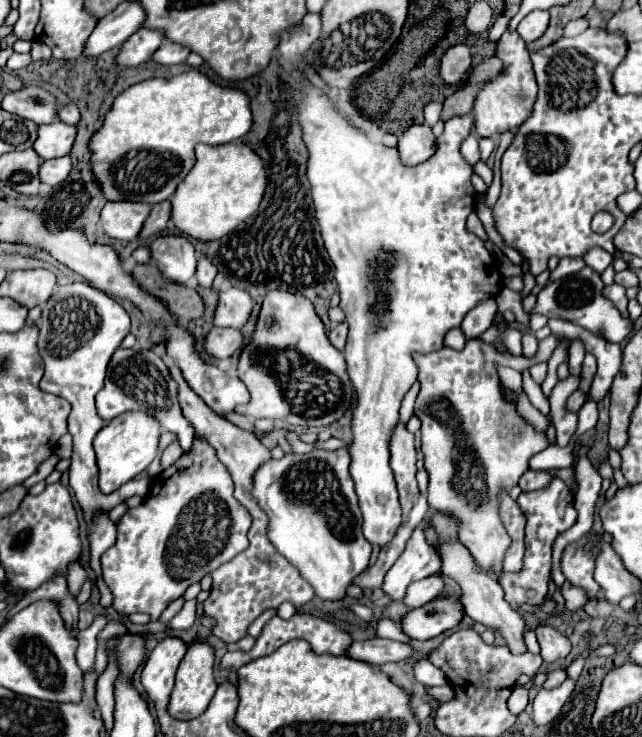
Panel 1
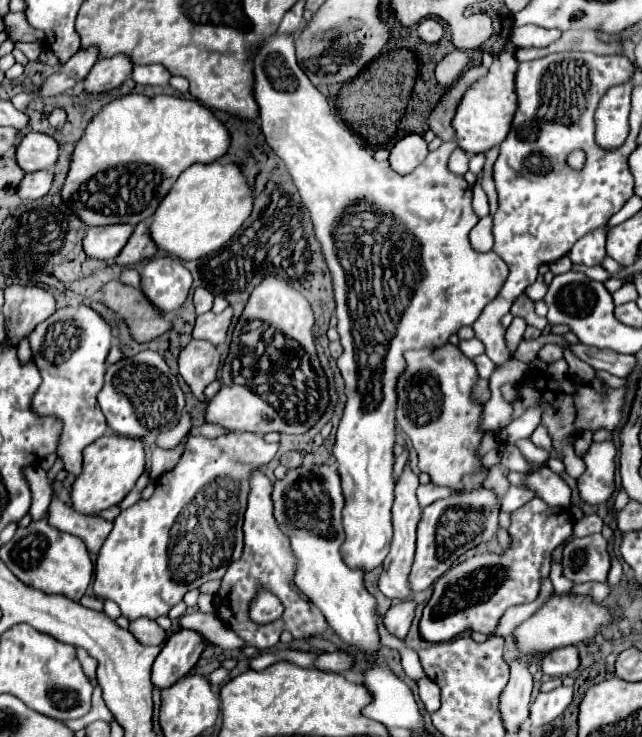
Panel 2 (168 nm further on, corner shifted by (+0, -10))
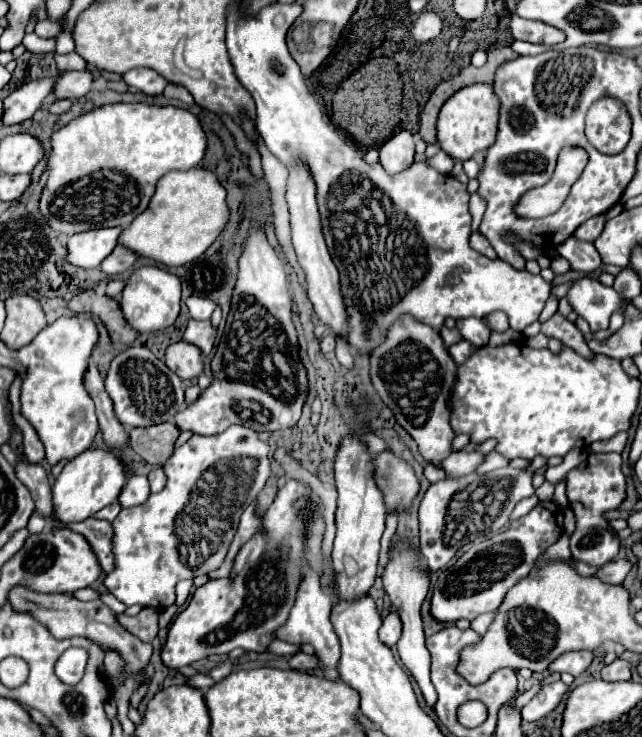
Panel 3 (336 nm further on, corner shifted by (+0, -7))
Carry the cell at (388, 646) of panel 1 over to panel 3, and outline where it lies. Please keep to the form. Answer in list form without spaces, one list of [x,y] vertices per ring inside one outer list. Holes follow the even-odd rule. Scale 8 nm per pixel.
[[[296,653],[290,659],[290,667],[292,669],[300,669],[300,671],[314,671],[320,665],[318,655],[306,655],[306,653]]]

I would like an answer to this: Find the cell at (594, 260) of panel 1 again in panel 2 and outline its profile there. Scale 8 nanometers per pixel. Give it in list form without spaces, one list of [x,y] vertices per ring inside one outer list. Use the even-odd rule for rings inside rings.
[[[596,228],[588,234],[584,234],[568,252],[568,258],[572,262],[580,262],[586,266],[596,266],[604,260],[606,250],[604,250],[604,242],[606,242],[606,230],[604,228]]]

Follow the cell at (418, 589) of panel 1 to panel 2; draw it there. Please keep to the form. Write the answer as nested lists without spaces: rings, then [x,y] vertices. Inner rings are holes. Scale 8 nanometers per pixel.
[[[402,600],[396,606],[392,606],[384,616],[384,628],[394,634],[396,638],[404,638],[408,634],[408,628],[414,618],[414,600]]]

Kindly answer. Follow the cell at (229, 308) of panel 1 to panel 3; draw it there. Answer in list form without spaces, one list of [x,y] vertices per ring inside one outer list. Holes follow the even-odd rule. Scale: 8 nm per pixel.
[[[190,319],[184,339],[188,343],[194,343],[196,347],[202,349],[204,355],[208,355],[214,347],[214,339],[216,339],[216,329],[212,327],[212,321],[198,321],[198,319]]]

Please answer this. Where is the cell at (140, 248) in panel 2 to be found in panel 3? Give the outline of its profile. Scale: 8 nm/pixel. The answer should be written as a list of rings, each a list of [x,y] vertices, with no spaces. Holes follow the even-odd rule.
[[[118,245],[100,265],[100,269],[108,275],[118,275],[118,273],[124,273],[126,269],[130,269],[134,263],[136,263],[138,255],[128,249],[126,245]]]

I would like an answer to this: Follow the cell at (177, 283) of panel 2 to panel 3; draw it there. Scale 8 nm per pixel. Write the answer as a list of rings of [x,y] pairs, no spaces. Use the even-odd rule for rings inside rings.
[[[144,265],[144,267],[138,267],[128,279],[122,291],[120,305],[122,305],[124,317],[128,317],[128,323],[138,333],[148,333],[148,331],[170,327],[176,321],[180,313],[180,297],[182,297],[182,285],[178,275],[166,271],[160,265]]]

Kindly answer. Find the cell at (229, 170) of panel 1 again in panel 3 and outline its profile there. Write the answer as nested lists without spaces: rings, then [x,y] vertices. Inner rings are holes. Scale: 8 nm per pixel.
[[[192,167],[186,171],[170,171],[156,185],[152,203],[140,213],[130,227],[122,231],[120,243],[132,247],[142,257],[150,257],[158,263],[176,267],[198,259],[224,231],[230,219],[228,193],[216,179],[216,175],[204,167]]]

